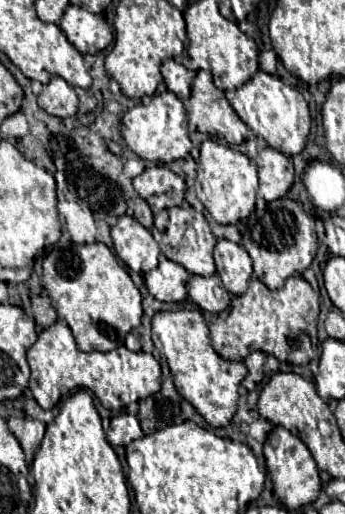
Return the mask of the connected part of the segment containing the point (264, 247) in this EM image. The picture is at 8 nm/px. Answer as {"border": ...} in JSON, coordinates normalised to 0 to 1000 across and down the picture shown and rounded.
{"border":[[[817,383],[783,395],[748,387],[742,411],[719,426],[713,449],[701,453],[701,477],[730,500],[736,539],[771,551],[783,562],[823,558],[829,543],[852,531],[887,527],[916,496],[922,461],[910,449],[910,422],[881,411],[870,391],[846,391],[841,383]]]}

